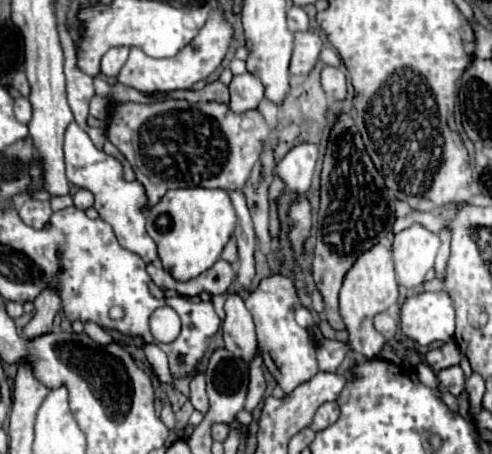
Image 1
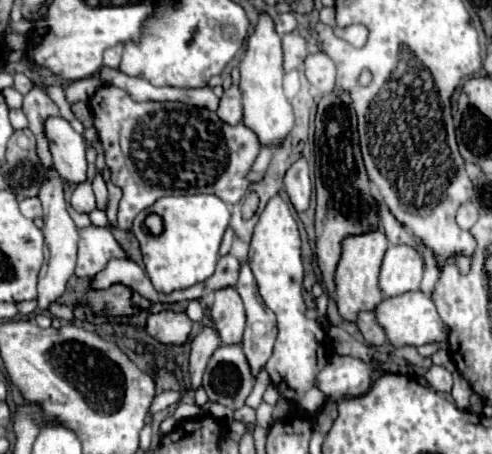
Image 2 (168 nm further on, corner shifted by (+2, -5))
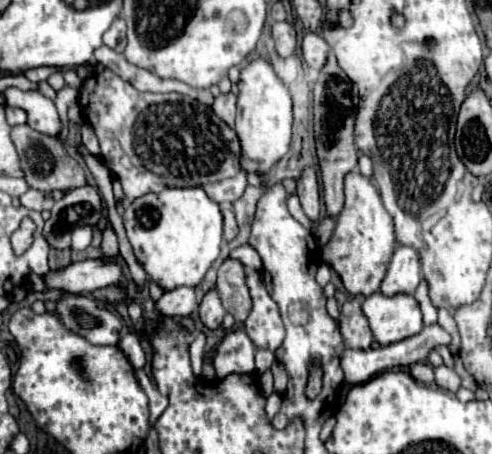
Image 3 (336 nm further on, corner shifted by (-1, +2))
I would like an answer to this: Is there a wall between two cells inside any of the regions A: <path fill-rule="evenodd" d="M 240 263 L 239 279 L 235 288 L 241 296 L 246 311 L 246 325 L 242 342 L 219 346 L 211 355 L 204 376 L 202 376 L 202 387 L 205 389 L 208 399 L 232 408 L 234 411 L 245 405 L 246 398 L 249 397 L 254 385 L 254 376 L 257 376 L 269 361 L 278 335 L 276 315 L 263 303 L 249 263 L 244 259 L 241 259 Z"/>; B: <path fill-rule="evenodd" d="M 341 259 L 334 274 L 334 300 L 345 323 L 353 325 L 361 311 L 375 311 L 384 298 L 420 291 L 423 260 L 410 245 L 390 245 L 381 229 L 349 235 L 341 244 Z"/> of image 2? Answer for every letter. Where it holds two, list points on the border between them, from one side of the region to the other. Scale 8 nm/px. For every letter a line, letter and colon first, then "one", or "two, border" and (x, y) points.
A: two, border (240, 344), (246, 361), (253, 377)
B: two, border (389, 244), (383, 255), (377, 283), (384, 297)

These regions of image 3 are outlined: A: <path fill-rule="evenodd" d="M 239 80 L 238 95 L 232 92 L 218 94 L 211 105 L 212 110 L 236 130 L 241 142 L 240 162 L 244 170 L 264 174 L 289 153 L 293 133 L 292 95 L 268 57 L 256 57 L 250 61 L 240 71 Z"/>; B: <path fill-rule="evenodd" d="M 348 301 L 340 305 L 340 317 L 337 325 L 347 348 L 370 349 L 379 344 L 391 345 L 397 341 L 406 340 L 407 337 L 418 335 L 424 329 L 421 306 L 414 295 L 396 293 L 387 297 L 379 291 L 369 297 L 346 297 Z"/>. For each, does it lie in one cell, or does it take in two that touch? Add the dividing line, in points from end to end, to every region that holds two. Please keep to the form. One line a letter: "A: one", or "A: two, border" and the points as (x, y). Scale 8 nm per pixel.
A: two, border (237, 95), (236, 111), (234, 127)
B: two, border (362, 299), (360, 302), (361, 308), (376, 343)

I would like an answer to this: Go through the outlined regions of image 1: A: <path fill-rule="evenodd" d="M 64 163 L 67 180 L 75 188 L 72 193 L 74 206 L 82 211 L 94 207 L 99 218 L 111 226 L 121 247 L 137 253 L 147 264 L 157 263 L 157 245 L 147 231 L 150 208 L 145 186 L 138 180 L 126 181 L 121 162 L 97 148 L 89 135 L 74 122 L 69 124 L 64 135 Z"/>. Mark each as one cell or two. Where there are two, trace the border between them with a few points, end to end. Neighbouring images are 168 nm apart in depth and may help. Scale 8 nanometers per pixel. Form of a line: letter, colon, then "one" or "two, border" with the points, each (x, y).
A: two, border (75, 189), (86, 188), (93, 195), (93, 206)

